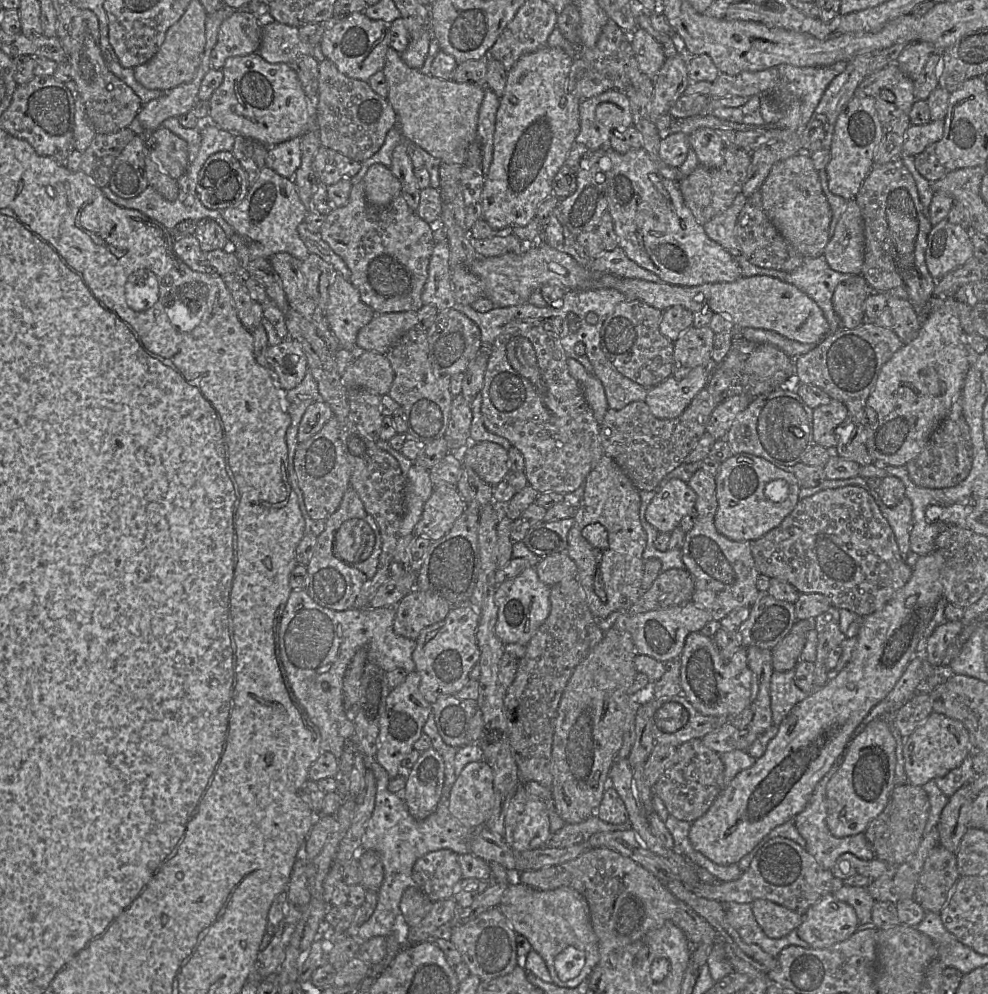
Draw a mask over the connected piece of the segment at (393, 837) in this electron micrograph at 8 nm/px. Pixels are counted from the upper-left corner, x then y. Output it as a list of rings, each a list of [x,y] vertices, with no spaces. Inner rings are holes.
[[[433,713],[429,715],[422,732],[428,735],[431,740],[431,747],[442,757],[445,775],[437,808],[424,820],[415,819],[409,813],[405,801],[388,790],[390,776],[375,758],[364,756],[366,769],[371,769],[375,775],[377,794],[373,813],[367,822],[365,833],[362,837],[362,850],[374,850],[379,854],[383,864],[384,879],[377,892],[377,906],[374,913],[364,924],[352,929],[352,935],[360,942],[367,941],[373,937],[386,937],[397,931],[399,931],[399,934],[407,931],[409,926],[407,926],[401,914],[400,901],[404,891],[414,887],[412,869],[418,859],[440,849],[452,850],[457,855],[471,853],[470,845],[474,828],[467,828],[460,824],[448,810],[449,792],[457,777],[454,775],[454,758],[458,748],[450,746],[442,740],[438,733]]]

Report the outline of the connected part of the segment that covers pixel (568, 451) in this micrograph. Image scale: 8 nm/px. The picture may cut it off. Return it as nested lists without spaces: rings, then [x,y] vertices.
[[[544,327],[507,330],[496,338],[494,343],[490,346],[490,355],[485,371],[484,385],[481,390],[481,395],[481,412],[484,426],[491,433],[506,438],[521,452],[525,461],[524,473],[528,483],[539,493],[555,492],[564,495],[575,491],[585,483],[588,474],[597,465],[603,455],[605,455],[599,437],[600,424],[595,419],[592,409],[586,402],[580,383],[573,378],[569,372],[568,356],[564,351],[561,341],[554,333],[548,332]]]

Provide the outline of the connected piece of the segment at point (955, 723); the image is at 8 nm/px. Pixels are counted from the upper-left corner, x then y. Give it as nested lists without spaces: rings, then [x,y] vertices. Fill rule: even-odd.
[[[932,712],[910,736],[904,739],[903,756],[907,780],[915,786],[924,786],[928,781],[945,776],[959,767],[971,755],[969,732],[958,720]]]

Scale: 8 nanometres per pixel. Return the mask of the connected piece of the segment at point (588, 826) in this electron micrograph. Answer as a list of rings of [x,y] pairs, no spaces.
[[[595,814],[588,817],[585,821],[569,824],[566,823],[559,831],[553,833],[545,847],[560,848],[560,842],[572,834],[582,833],[585,840],[592,834],[598,832],[613,832],[632,829],[629,820],[623,824],[611,824],[602,821]]]

